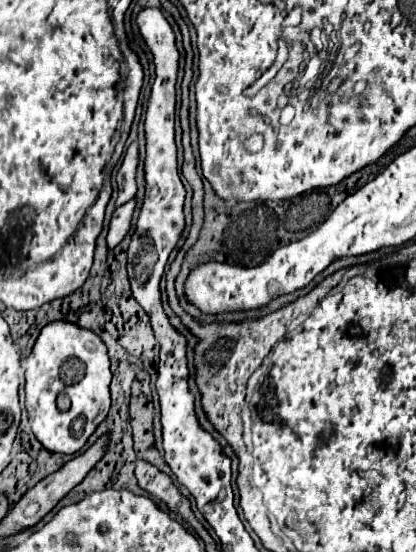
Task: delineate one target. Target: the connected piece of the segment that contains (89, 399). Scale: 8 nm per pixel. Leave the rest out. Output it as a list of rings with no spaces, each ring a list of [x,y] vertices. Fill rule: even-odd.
[[[54,320],[46,324],[34,342],[32,354],[26,366],[26,410],[32,424],[32,432],[38,442],[60,454],[76,454],[92,436],[96,426],[106,418],[110,410],[110,356],[102,338],[68,320]],[[66,392],[72,406],[60,412],[56,406],[56,394]]]

